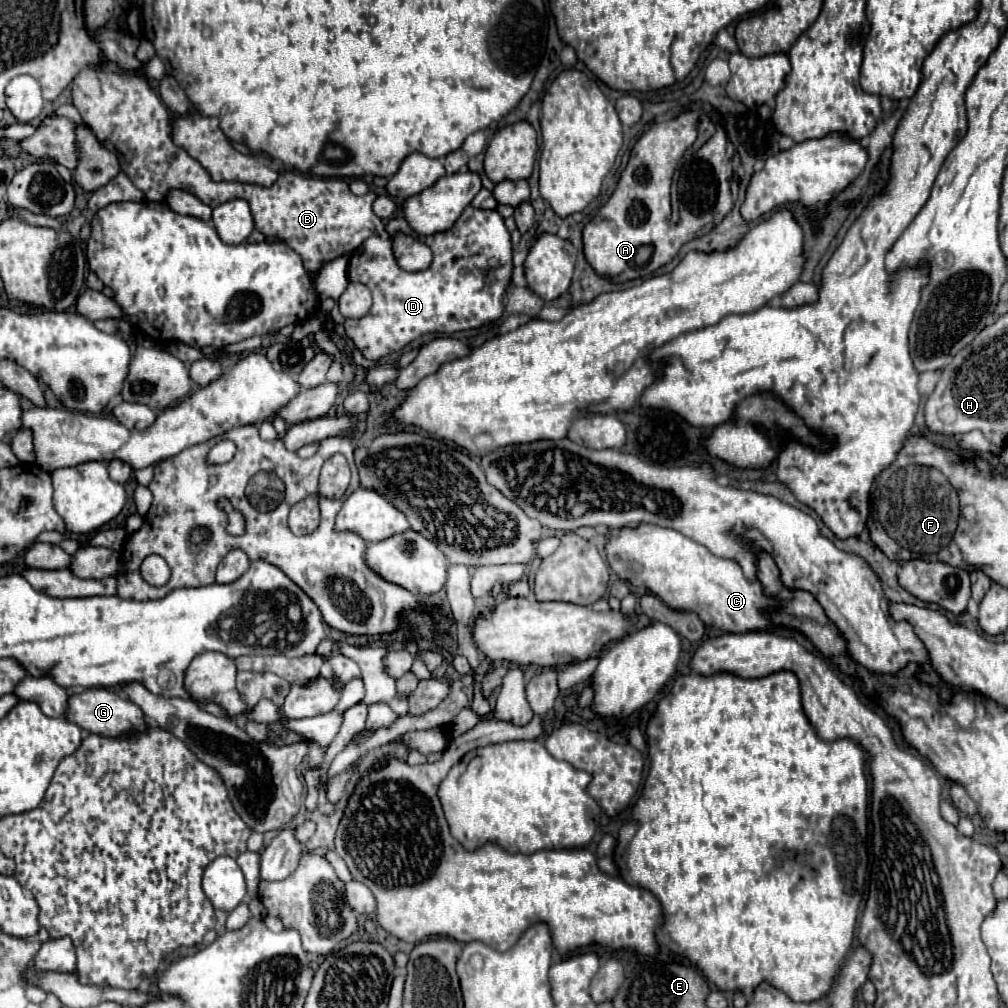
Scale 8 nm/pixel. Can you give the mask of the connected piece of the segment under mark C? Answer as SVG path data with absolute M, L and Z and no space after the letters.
M640 523L636 527L620 527L612 529L606 537L606 559L610 569L622 579L628 581L632 587L648 589L650 593L658 595L668 607L678 611L696 611L706 625L716 625L716 629L730 631L730 633L746 633L746 631L762 631L770 627L770 611L778 607L776 599L768 599L762 593L762 585L758 581L748 581L742 573L742 567L734 563L734 559L722 559L712 555L704 545L692 541L690 537L668 529L668 527L654 527L654 523Z

